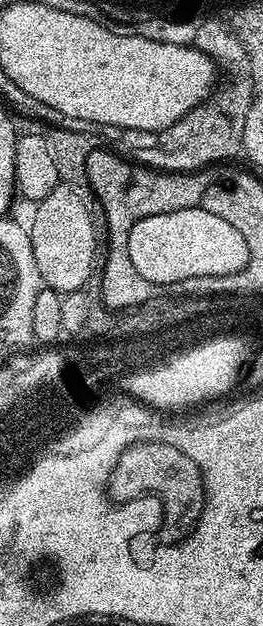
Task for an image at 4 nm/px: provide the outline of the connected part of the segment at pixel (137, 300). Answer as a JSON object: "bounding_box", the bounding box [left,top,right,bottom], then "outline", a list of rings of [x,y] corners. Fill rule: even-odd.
{"bounding_box":[87,146,157,310],"outline":[[[97,146],[94,147],[93,153],[87,158],[87,178],[89,179],[89,187],[91,189],[92,195],[95,197],[97,195],[97,200],[101,203],[101,208],[105,211],[105,220],[103,216],[103,232],[109,235],[109,249],[104,249],[103,252],[103,263],[100,265],[99,268],[99,287],[102,296],[102,302],[105,303],[106,307],[112,310],[137,310],[141,308],[142,305],[145,305],[145,296],[151,296],[153,298],[153,292],[157,292],[157,284],[155,282],[151,282],[147,278],[143,278],[143,274],[139,274],[139,270],[135,270],[135,266],[131,262],[131,258],[127,258],[127,253],[129,253],[129,236],[127,234],[127,216],[125,216],[125,212],[123,212],[123,208],[121,208],[121,198],[123,198],[123,188],[125,188],[125,182],[127,182],[127,168],[123,166],[123,162],[119,162],[119,154],[110,150],[108,147],[105,146]]]}

